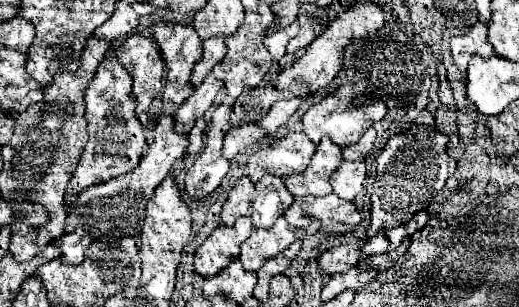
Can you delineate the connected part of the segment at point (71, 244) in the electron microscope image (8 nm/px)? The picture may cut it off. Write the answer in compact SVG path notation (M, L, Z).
M77 227L73 233L65 233L63 237L55 239L55 245L63 253L61 259L63 259L65 265L79 265L83 261L85 249L91 243L93 243L93 237L83 227Z

